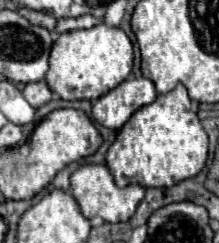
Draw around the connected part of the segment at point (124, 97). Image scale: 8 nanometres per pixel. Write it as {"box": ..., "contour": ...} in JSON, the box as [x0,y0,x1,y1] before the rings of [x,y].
{"box":[92,76,154,130],"contour":[[[132,76],[96,100],[92,106],[92,118],[110,130],[120,130],[138,108],[152,104],[154,100],[154,82]]]}

